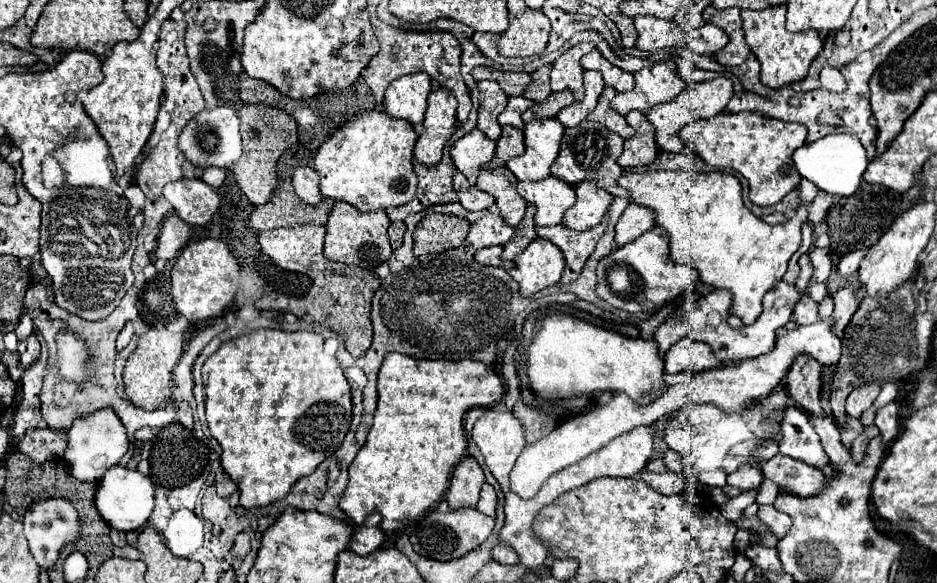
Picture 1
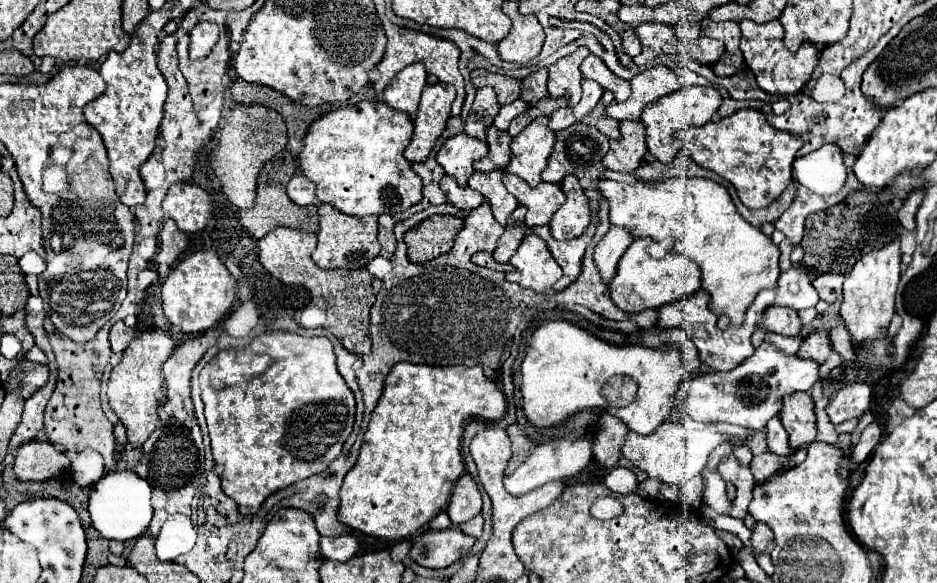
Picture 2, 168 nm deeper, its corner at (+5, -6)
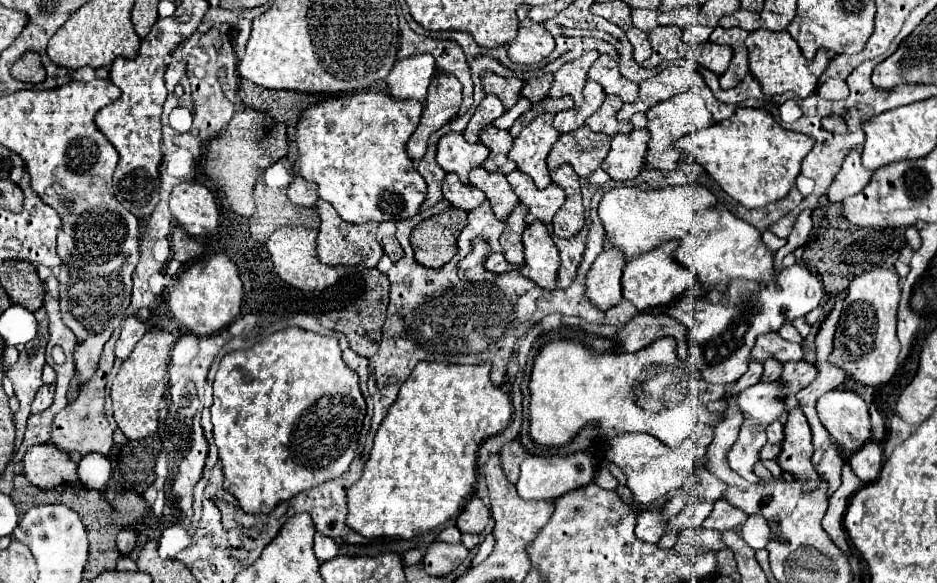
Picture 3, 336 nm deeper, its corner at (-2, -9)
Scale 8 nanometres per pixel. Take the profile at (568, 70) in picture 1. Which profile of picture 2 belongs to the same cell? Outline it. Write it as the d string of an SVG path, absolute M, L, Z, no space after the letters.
M578 48L574 54L558 60L556 64L552 64L548 68L548 94L552 98L558 96L568 96L570 98L570 106L574 108L580 102L580 82L582 82L582 74L580 74L580 64L582 60L590 54L588 48Z

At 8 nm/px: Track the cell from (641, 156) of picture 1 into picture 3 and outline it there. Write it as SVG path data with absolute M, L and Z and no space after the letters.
M633 129L623 135L617 133L611 137L611 151L603 159L601 169L609 173L613 181L635 179L645 167L645 151L647 151L649 133L647 129Z

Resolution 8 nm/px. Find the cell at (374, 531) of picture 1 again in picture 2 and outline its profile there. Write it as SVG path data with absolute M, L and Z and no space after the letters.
M344 534L344 536L322 536L320 538L320 550L328 560L338 560L338 562L348 562L350 558L356 556L360 550L360 538L354 534Z

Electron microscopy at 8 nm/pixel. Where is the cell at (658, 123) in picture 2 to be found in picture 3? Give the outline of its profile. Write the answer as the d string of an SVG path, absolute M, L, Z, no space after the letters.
M685 91L673 99L667 99L667 101L661 101L653 107L647 109L645 113L647 117L647 131L651 135L649 143L647 143L647 165L653 167L653 169L659 169L659 171L671 171L677 167L677 161L679 161L679 155L681 155L681 149L677 149L673 143L687 135L687 133L693 133L693 131L701 131L709 125L713 125L713 119L711 119L711 113L707 111L705 107L705 101L697 95L697 93L691 93L691 91Z

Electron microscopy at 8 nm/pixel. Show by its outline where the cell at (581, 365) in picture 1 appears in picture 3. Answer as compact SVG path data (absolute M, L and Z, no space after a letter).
M659 337L657 341L653 341L651 345L647 345L645 349L641 349L641 351L637 351L637 353L595 353L595 351L591 351L591 349L587 349L587 347L583 347L583 345L569 345L569 341L553 341L553 343L547 343L541 351L539 351L539 355L537 355L537 359L535 359L535 363L533 363L533 373L531 373L531 383L529 383L529 391L531 391L531 407L529 407L529 435L531 435L531 439L535 441L535 443L539 443L539 445L543 445L543 447L559 447L559 445L565 445L565 443L569 443L585 425L595 425L598 423L601 430L601 437L606 440L606 449L607 449L607 441L611 439L611 437L615 437L615 435L619 435L619 433L633 433L633 431L641 431L641 433L649 433L649 435L653 435L653 437L657 437L661 443L665 443L665 445L669 445L669 447L677 447L677 445L681 445L681 441L685 439L685 437L689 437L691 435L691 431L697 427L697 423L699 423L699 411L701 411L701 407L703 407L703 401L701 401L701 391L699 391L699 387L695 389L691 389L689 393L685 393L683 395L683 399L677 403L677 405L673 405L673 407L663 407L661 411L647 411L647 409L641 409L637 403L635 403L635 399L633 399L633 385L639 381L639 377L641 377L641 373L649 367L649 365L677 365L677 367L681 367L681 361L679 361L679 357L677 357L677 353L675 353L675 339L673 337Z

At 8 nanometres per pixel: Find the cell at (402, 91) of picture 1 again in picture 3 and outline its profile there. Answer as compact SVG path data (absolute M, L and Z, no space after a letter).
M431 53L413 55L395 63L387 75L387 85L395 99L417 99L425 101L427 87L435 73L435 59Z

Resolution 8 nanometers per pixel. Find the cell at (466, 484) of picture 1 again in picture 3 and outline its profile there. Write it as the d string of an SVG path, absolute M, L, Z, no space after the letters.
M473 497L467 503L465 511L457 517L455 525L461 533L481 533L487 527L487 521L489 521L489 509L479 497Z

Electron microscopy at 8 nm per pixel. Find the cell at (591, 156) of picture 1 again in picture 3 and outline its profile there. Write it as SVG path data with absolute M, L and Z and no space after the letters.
M581 125L575 131L561 135L551 147L551 153L547 157L549 171L557 169L563 163L569 163L579 177L587 177L601 165L603 157L607 157L611 149L609 141L609 135L593 133L587 125Z

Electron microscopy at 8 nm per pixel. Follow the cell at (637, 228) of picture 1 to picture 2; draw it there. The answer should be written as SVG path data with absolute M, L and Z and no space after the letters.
M612 226L608 230L608 234L600 240L600 244L594 250L594 262L596 262L604 282L610 282L614 278L616 264L632 242L634 242L634 238L630 238L630 232L622 230L620 226Z

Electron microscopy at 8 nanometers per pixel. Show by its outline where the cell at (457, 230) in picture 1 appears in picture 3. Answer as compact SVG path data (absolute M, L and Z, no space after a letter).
M457 207L421 221L411 231L411 245L417 263L433 269L443 267L457 253L457 237L465 225L467 213Z

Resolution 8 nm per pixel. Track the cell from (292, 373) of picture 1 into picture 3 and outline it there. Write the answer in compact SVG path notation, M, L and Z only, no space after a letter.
M289 327L283 331L277 331L269 337L265 337L261 343L253 345L251 349L245 351L233 351L227 353L221 363L219 363L219 371L213 383L213 405L211 405L211 421L213 421L213 439L215 445L219 449L219 461L223 463L223 473L225 473L225 483L223 489L229 491L231 495L237 497L241 509L245 513L271 513L275 509L277 503L291 499L293 495L305 491L305 489L313 489L325 481L331 481L335 477L341 477L353 457L355 457L355 449L357 449L357 439L363 427L363 417L365 417L365 399L361 395L359 389L359 377L355 371L351 371L343 359L341 359L341 349L335 337L325 337L313 331L305 331L299 327Z

